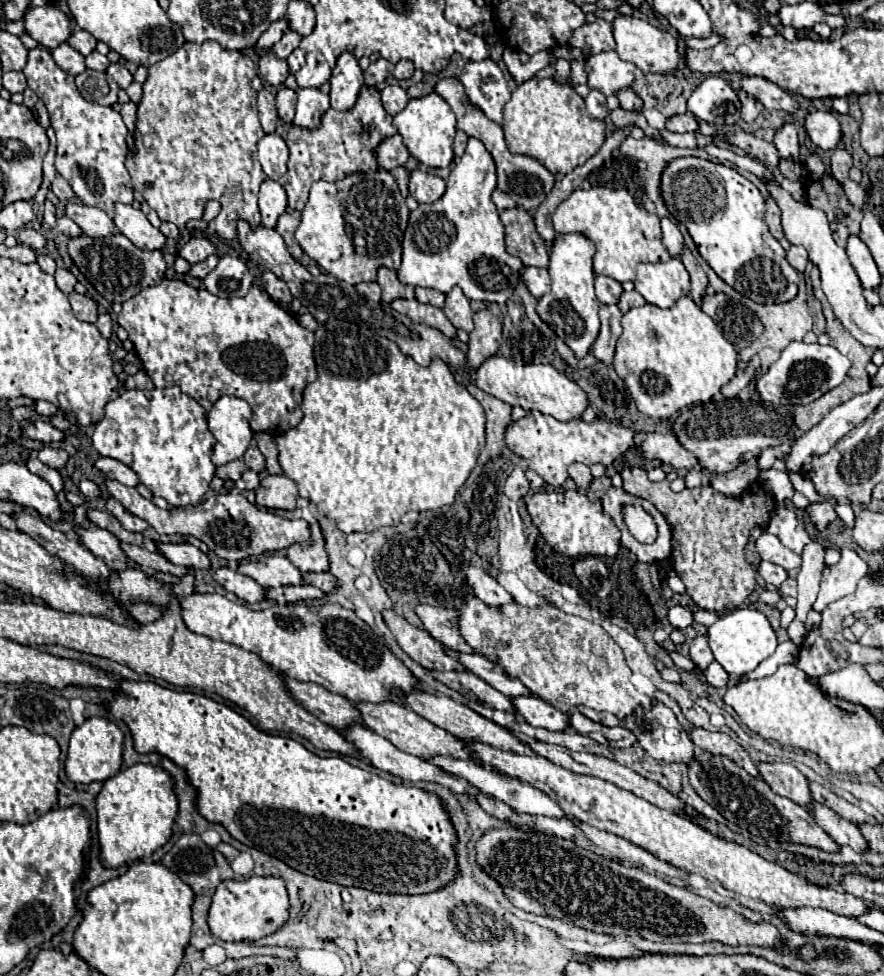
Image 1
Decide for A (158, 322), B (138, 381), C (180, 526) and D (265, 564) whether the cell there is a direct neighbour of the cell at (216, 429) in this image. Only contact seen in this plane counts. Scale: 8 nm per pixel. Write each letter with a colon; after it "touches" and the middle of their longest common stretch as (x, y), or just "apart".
A: touches (247, 404)
B: apart
C: apart
D: apart

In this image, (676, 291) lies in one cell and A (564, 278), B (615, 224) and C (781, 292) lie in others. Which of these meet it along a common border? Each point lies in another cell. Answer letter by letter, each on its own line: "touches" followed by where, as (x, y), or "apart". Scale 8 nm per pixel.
A: apart
B: touches (648, 262)
C: apart

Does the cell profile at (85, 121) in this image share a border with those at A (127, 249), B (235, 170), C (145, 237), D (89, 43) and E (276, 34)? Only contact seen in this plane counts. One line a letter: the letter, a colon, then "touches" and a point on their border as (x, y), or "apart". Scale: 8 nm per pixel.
A: apart
B: touches (129, 171)
C: touches (119, 202)
D: apart
E: apart

